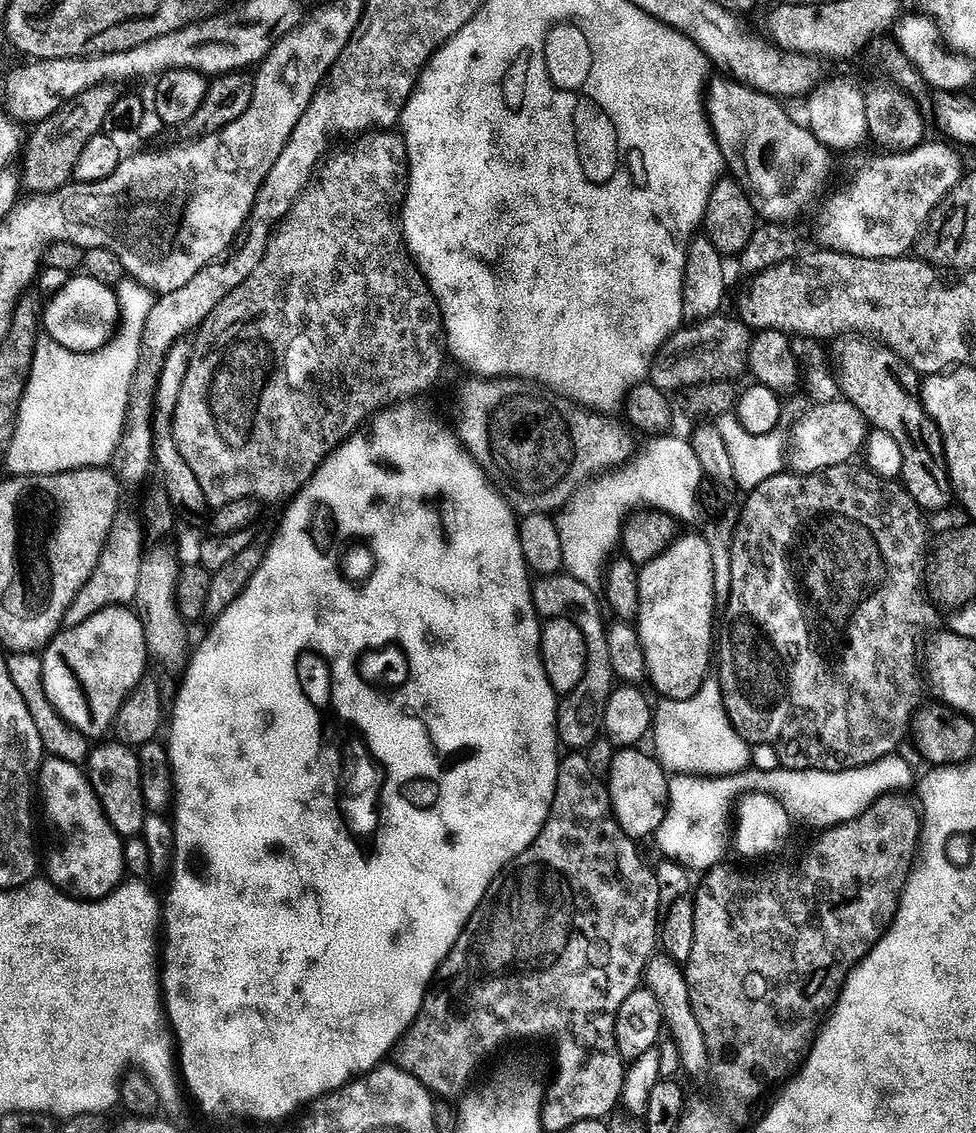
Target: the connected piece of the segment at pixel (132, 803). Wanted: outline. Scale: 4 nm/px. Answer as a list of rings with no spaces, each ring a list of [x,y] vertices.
[[[111,742],[100,744],[91,749],[88,754],[86,775],[92,784],[94,794],[114,830],[121,838],[128,836],[139,837],[144,830],[146,818],[150,815],[144,807],[142,794],[142,768],[140,766],[141,753],[127,744]]]

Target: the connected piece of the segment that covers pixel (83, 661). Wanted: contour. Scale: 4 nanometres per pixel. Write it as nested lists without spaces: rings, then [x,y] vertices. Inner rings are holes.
[[[111,606],[94,614],[75,626],[65,627],[57,632],[47,648],[43,649],[44,685],[50,702],[84,736],[95,738],[112,727],[118,710],[132,691],[145,679],[144,671],[150,668],[148,643],[139,615],[131,607]]]

